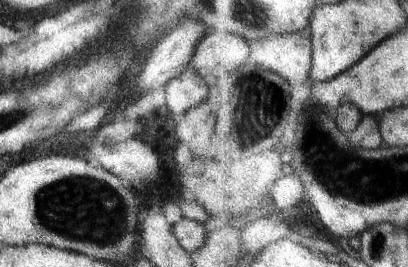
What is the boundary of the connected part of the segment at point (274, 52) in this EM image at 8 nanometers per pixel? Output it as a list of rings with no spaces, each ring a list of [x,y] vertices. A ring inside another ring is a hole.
[[[290,34],[282,38],[274,37],[268,42],[252,44],[252,58],[258,66],[280,74],[290,84],[312,84],[312,38],[304,34]]]

